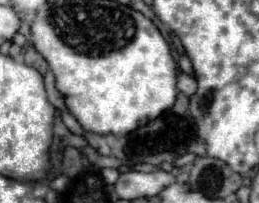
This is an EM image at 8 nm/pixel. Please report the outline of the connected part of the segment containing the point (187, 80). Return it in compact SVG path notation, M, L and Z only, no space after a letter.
M180 72L180 74L178 74L178 90L184 92L188 98L194 96L194 92L196 92L196 80L194 80L192 76Z

